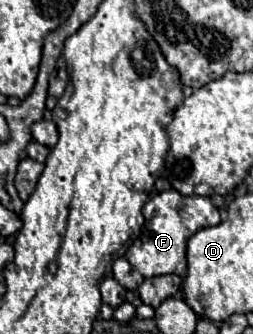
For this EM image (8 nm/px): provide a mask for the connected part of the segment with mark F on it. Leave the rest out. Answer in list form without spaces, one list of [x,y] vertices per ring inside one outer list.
[[[171,189],[165,193],[157,193],[151,197],[143,207],[145,225],[139,235],[139,239],[129,247],[125,253],[127,261],[143,275],[143,277],[157,277],[157,275],[185,275],[187,273],[187,259],[185,259],[185,247],[187,239],[197,233],[203,227],[217,225],[221,221],[217,207],[211,203],[209,197],[201,195],[181,195],[179,191]]]

